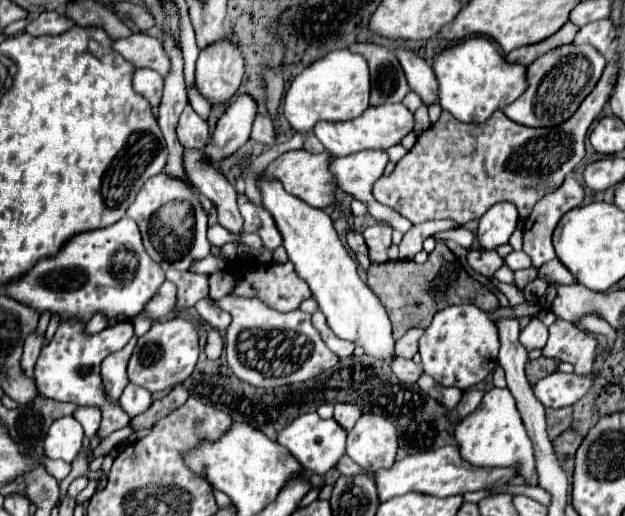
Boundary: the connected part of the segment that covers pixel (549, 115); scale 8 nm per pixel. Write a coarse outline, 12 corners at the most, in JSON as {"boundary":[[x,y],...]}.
{"boundary":[[564,45],[526,67],[528,87],[504,115],[528,127],[572,117],[604,55]]}

